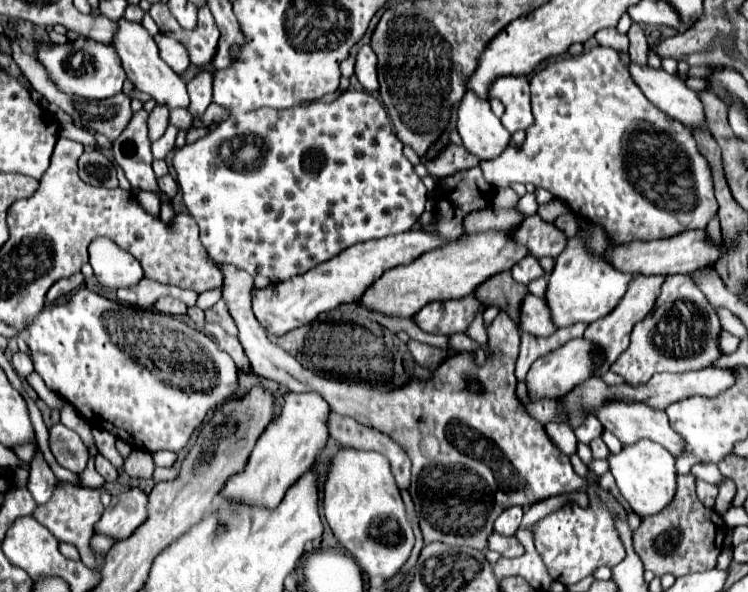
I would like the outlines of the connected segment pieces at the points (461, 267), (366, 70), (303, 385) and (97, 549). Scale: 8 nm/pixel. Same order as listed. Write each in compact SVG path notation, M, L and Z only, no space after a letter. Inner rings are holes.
M506 231L470 233L464 235L462 241L454 241L424 253L410 265L400 265L386 271L366 289L366 295L362 295L356 305L390 317L412 317L430 301L444 301L450 297L466 297L466 293L474 293L482 281L500 271L512 269L512 265L524 255L528 255L528 249L516 245Z
M362 45L356 57L356 77L366 87L366 91L378 89L378 77L376 77L376 65L378 59L374 57L374 51L370 45Z
M226 263L218 267L224 277L220 285L222 301L228 305L228 313L238 327L238 339L254 373L284 383L294 393L320 393L336 413L380 429L408 453L412 461L412 483L408 491L424 543L442 541L446 545L486 549L494 521L504 509L512 505L530 507L552 495L586 489L586 481L572 469L570 457L548 439L544 425L526 415L516 399L514 363L520 347L520 331L506 313L500 311L490 325L492 357L482 367L474 363L472 353L462 353L442 361L426 381L414 377L402 389L378 393L304 369L292 355L270 343L252 313L252 275ZM470 373L484 389L480 395L468 391L464 385L464 377Z
M94 535L92 537L92 551L96 553L96 555L100 555L100 557L104 557L108 551L110 551L110 547L112 547L112 539L110 537L106 537L106 535Z

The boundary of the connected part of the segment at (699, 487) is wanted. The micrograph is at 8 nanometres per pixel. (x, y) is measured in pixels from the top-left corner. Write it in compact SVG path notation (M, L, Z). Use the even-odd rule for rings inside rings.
M696 479L696 491L698 491L698 499L706 505L706 507L714 507L716 495L718 495L718 487L710 485L702 479Z

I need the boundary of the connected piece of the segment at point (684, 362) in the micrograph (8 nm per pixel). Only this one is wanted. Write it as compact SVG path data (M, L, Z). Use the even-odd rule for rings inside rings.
M670 275L670 277L666 277L666 281L662 285L662 293L658 295L654 313L650 313L650 317L644 317L642 321L638 321L638 325L634 325L628 349L622 353L622 357L616 359L616 363L610 369L614 373L622 375L628 385L646 383L654 373L662 373L662 371L684 373L684 371L704 369L716 357L720 357L718 333L720 333L720 321L718 321L716 309L708 303L704 293L690 281L688 275Z

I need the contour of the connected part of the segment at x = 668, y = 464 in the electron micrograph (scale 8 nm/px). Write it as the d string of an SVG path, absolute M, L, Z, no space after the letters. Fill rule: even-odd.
M648 439L638 441L636 445L624 445L624 449L618 455L608 457L608 463L620 493L640 517L660 513L674 499L676 475L678 475L676 457L670 455L668 449L662 449L662 445L652 443Z

